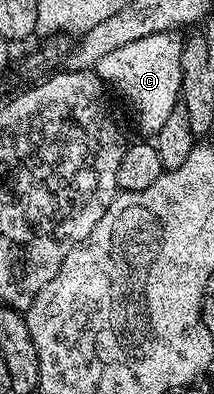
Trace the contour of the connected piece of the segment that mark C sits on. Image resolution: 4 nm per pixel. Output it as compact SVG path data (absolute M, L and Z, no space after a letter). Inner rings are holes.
M172 31L159 32L139 38L139 42L127 42L127 46L119 46L119 50L111 50L111 54L99 58L95 69L97 77L129 103L129 112L141 132L156 134L163 122L167 122L171 110L178 107L181 94L179 54L182 43L182 37L177 37Z

